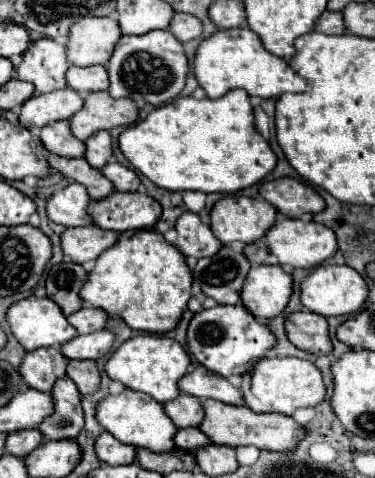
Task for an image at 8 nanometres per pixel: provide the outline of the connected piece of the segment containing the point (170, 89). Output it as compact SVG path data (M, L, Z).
M149 31L141 37L125 35L117 41L115 51L107 65L109 71L109 89L111 97L129 97L137 105L163 105L173 101L185 87L185 77L189 71L183 45L169 31Z

